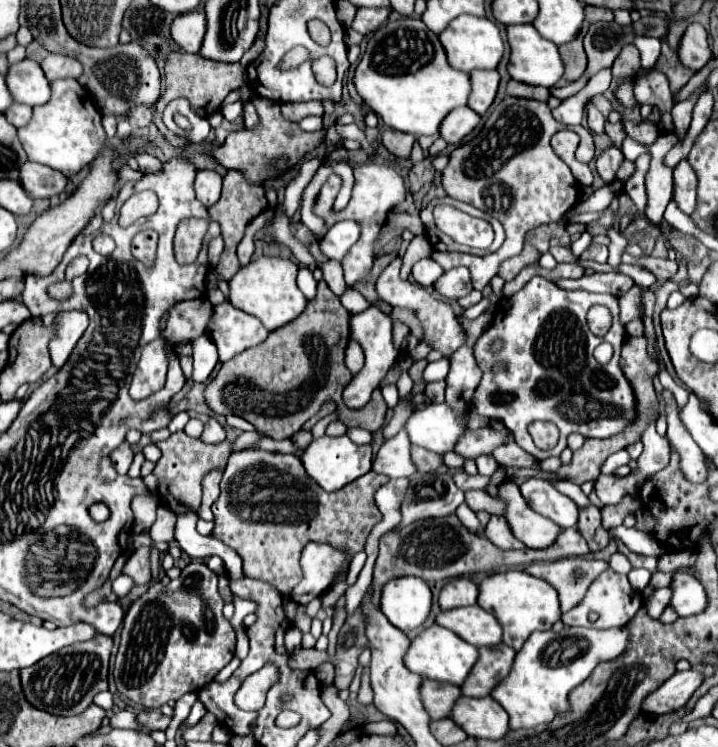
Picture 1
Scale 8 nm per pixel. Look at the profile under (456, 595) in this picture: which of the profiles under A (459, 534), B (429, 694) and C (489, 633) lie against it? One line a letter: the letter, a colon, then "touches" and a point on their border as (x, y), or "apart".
A: touches (453, 578)
B: apart
C: touches (459, 607)

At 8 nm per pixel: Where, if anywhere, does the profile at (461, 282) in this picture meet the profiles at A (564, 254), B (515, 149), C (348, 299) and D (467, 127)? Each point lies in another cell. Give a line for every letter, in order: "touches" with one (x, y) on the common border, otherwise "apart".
A: apart
B: touches (464, 267)
C: apart
D: apart

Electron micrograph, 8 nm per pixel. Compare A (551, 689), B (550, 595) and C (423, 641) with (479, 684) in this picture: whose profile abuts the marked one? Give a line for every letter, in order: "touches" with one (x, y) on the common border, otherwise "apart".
A: touches (506, 676)
B: touches (509, 646)
C: touches (472, 668)

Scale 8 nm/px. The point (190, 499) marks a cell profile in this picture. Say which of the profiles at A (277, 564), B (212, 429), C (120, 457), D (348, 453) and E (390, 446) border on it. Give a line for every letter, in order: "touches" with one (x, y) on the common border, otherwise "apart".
A: touches (227, 460)
B: touches (212, 442)
C: apart
D: apart
E: apart

